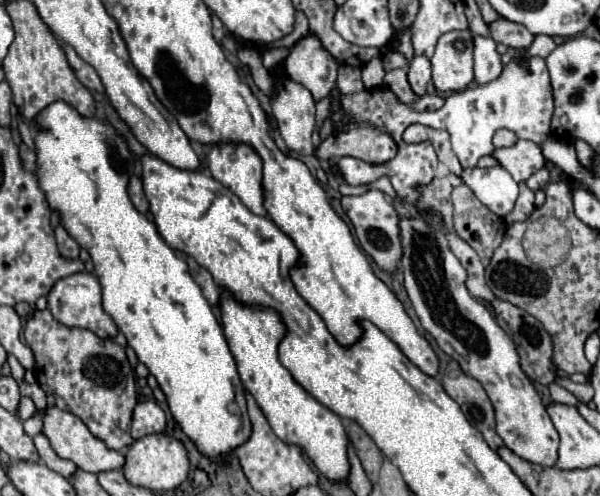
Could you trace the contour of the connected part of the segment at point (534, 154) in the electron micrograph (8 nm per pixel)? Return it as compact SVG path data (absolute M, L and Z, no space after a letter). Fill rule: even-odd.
M519 140L511 148L499 148L493 152L499 164L513 176L515 182L525 182L533 172L545 166L545 156L541 146L531 140Z

